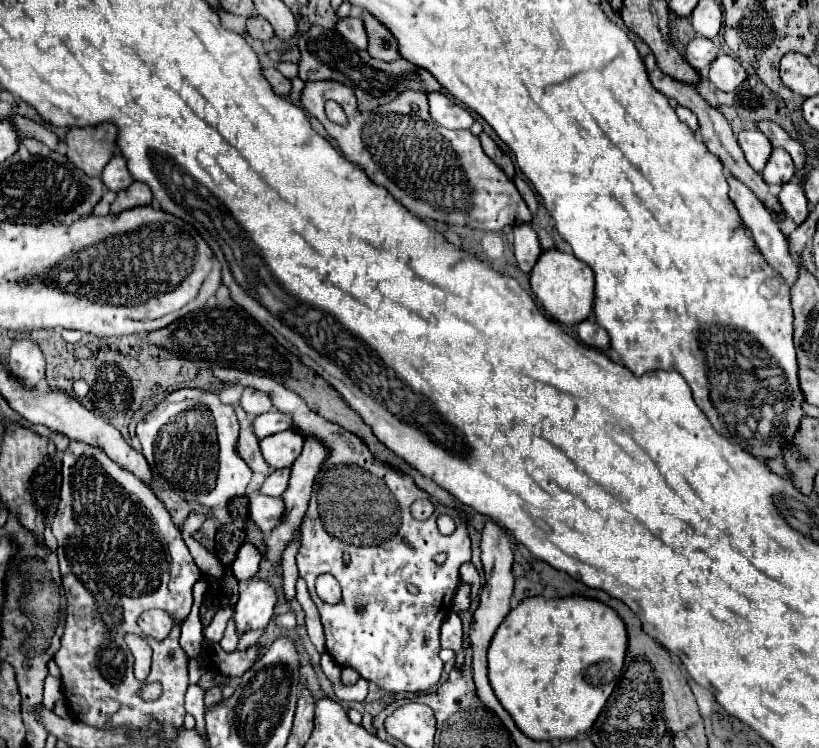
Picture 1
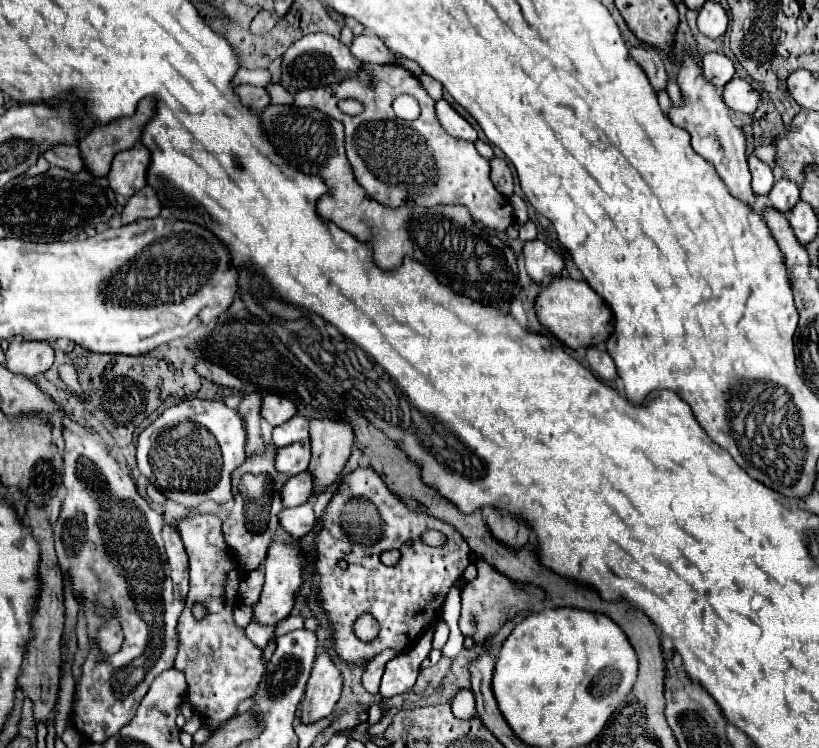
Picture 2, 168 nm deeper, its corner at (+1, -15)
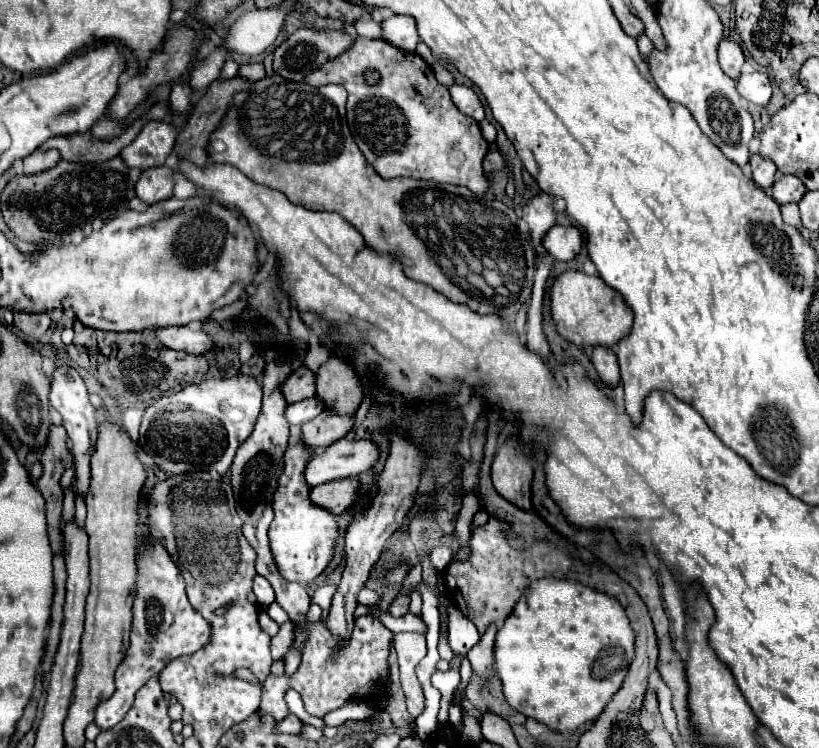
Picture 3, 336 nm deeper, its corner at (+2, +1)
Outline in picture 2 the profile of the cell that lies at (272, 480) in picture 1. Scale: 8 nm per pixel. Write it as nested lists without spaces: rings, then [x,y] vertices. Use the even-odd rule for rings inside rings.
[[[303,472],[299,476],[291,476],[285,486],[281,488],[281,502],[285,508],[291,508],[291,506],[299,506],[299,504],[305,504],[309,498],[311,498],[311,492],[313,492],[313,486],[311,486],[311,474],[309,472]]]

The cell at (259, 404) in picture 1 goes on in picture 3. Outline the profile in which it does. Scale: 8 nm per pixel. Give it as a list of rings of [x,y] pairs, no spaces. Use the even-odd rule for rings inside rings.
[[[302,364],[300,368],[296,368],[296,372],[290,376],[290,380],[286,380],[284,396],[292,404],[298,400],[310,398],[314,394],[316,394],[316,374],[308,366]]]

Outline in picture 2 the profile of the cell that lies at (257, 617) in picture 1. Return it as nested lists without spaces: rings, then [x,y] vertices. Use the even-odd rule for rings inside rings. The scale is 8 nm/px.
[[[293,542],[273,544],[269,548],[267,560],[265,560],[265,584],[263,584],[259,600],[253,604],[253,622],[275,626],[277,622],[281,622],[283,618],[289,616],[289,612],[293,608],[293,596],[295,596],[297,588],[301,586],[301,574],[303,574],[305,566],[307,566],[307,560]]]

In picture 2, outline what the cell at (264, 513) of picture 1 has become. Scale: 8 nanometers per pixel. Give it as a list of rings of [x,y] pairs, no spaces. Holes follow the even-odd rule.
[[[305,502],[295,508],[285,508],[279,514],[279,526],[293,538],[303,538],[309,534],[315,526],[315,514],[313,514],[313,504]]]

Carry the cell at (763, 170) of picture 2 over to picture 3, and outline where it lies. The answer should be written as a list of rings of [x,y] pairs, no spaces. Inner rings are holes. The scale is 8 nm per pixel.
[[[754,154],[754,156],[750,156],[750,164],[752,164],[752,180],[754,180],[754,184],[760,186],[760,188],[770,188],[774,184],[774,176],[776,176],[774,162]]]

